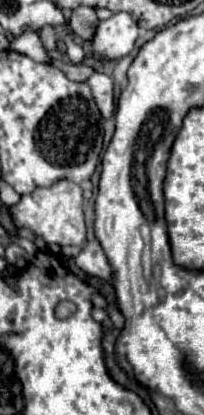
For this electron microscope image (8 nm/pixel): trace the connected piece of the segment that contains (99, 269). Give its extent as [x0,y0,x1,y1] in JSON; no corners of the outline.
[74,242,114,282]

